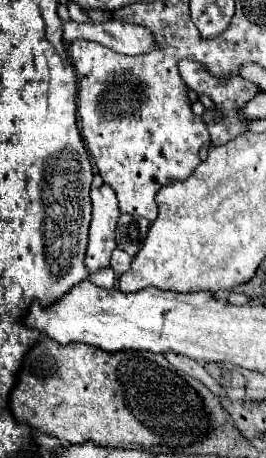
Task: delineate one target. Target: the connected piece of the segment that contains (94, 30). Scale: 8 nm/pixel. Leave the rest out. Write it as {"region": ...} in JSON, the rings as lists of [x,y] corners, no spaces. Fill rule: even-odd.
{"region":[[[73,20],[63,22],[63,40],[73,42],[77,38],[99,42],[115,52],[123,52],[129,56],[145,54],[147,50],[151,50],[151,46],[155,46],[151,32],[147,28],[117,20],[107,20],[103,24],[95,22],[79,24]]]}

